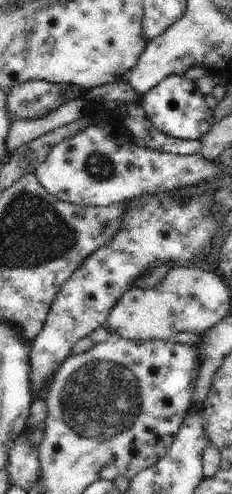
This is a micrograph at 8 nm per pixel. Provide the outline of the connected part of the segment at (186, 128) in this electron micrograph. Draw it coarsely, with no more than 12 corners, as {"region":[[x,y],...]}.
{"region":[[170,75],[142,96],[159,132],[201,140],[213,112],[193,76]]}

